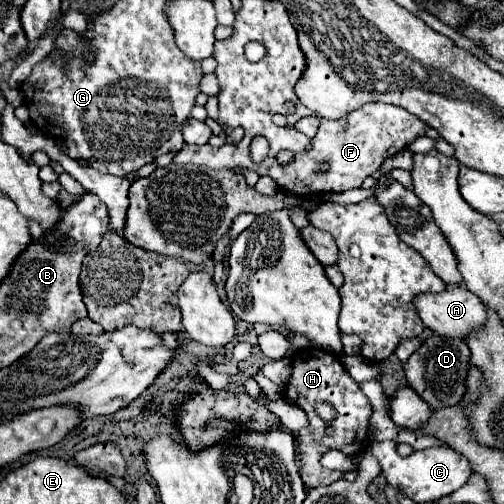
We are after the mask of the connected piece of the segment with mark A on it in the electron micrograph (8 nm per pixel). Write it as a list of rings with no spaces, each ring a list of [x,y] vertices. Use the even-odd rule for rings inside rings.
[[[448,285],[444,293],[424,293],[420,297],[416,297],[416,309],[420,313],[422,323],[442,335],[442,337],[462,337],[468,339],[472,333],[476,333],[478,329],[484,327],[486,323],[486,307],[484,303],[480,303],[480,299],[470,293],[464,287],[456,287],[456,285]]]

